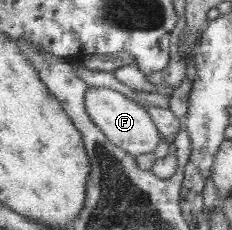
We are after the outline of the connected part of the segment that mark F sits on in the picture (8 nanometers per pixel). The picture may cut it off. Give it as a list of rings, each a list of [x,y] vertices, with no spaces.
[[[91,86],[86,94],[86,103],[88,114],[100,130],[103,130],[116,146],[127,150],[132,156],[153,153],[160,142],[168,141],[160,137],[161,132],[144,106],[120,91],[108,87]]]

